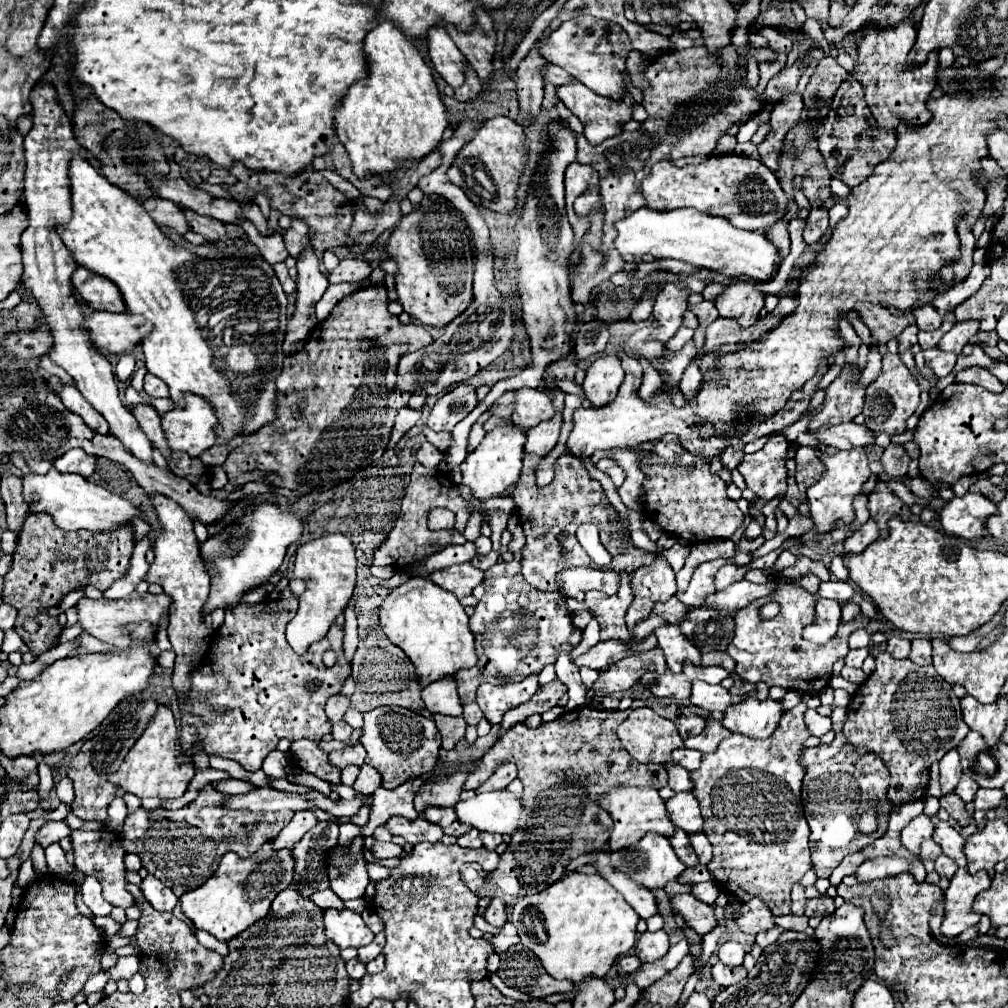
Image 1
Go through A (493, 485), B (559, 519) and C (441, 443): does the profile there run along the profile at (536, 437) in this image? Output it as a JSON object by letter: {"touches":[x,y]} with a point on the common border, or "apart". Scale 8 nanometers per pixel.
{"A":{"touches":[525,441]},"B":{"touches":[535,453]},"C":"apart"}

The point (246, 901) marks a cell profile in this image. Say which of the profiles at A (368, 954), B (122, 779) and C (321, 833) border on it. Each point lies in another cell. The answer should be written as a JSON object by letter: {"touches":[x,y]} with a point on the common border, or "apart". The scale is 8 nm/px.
{"A":"apart","B":"apart","C":{"touches":[293,866]}}

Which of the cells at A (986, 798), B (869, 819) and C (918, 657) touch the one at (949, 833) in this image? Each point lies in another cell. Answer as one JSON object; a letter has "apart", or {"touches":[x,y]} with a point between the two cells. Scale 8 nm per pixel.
{"A":"apart","B":"apart","C":"apart"}

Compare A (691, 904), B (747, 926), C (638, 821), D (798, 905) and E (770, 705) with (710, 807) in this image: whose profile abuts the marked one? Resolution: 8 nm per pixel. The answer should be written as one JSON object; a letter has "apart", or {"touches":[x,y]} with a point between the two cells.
{"A":"apart","B":{"touches":[764,900]},"C":"apart","D":{"touches":[790,895]},"E":{"touches":[760,737]}}

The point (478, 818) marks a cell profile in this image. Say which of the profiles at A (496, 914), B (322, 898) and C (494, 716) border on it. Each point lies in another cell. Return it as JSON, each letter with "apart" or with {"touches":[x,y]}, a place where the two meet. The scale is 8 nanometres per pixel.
{"A":"apart","B":"apart","C":"apart"}

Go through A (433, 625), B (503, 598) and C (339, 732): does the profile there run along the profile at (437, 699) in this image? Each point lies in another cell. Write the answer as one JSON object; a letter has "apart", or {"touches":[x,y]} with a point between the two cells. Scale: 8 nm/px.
{"A":{"touches":[439,678]},"B":{"touches":[457,691]},"C":"apart"}

